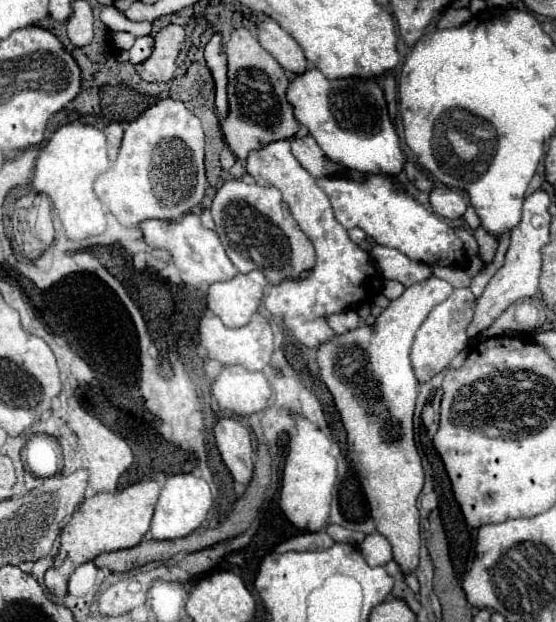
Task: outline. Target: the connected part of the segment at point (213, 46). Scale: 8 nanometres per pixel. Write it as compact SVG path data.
M215 33L207 45L205 45L205 63L213 73L215 81L215 109L217 115L223 119L229 113L229 103L227 103L227 57L223 53L223 43L221 35Z

